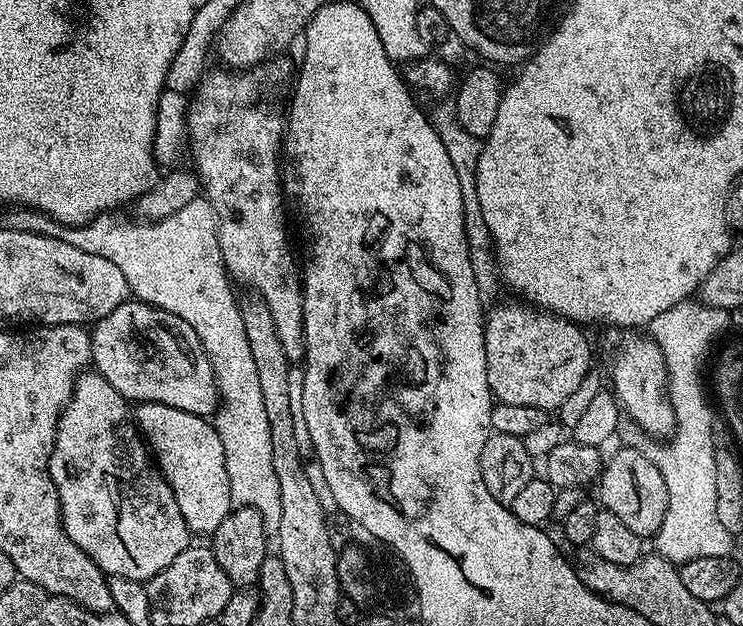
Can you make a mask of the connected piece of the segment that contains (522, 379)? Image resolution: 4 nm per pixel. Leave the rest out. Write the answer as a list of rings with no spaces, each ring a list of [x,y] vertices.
[[[504,304],[487,313],[484,341],[488,385],[499,403],[558,410],[582,378],[593,371],[592,348],[581,325],[532,306],[523,307]]]

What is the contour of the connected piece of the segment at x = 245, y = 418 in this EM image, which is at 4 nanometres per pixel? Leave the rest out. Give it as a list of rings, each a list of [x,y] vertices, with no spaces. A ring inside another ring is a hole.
[[[197,198],[166,218],[135,223],[123,224],[120,220],[112,221],[108,214],[97,215],[86,228],[89,238],[92,239],[91,251],[110,258],[110,262],[114,262],[118,270],[122,270],[132,296],[137,301],[177,315],[198,336],[202,350],[213,368],[213,378],[216,379],[220,405],[215,411],[212,425],[222,442],[233,507],[254,509],[263,520],[265,533],[279,533],[282,518],[281,484],[273,470],[269,418],[266,417],[258,366],[254,366],[254,354],[250,354],[250,342],[246,340],[246,326],[242,326],[241,305],[238,300],[236,304],[230,277],[220,263],[216,218],[212,214],[212,206],[207,200]]]

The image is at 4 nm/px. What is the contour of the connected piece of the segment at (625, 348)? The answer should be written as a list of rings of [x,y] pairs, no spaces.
[[[628,334],[624,341],[621,342],[620,348],[621,350],[617,352],[616,356],[616,364],[612,370],[612,380],[614,382],[614,386],[612,386],[614,394],[616,398],[619,400],[619,403],[623,406],[623,409],[629,412],[632,415],[633,420],[644,430],[656,435],[656,436],[664,436],[664,437],[656,437],[656,438],[666,438],[669,437],[676,430],[676,415],[672,410],[672,404],[668,401],[668,394],[666,391],[666,383],[668,378],[668,372],[665,370],[664,359],[662,358],[662,352],[658,345],[655,344],[655,341],[647,338],[645,336],[640,336],[642,334]]]

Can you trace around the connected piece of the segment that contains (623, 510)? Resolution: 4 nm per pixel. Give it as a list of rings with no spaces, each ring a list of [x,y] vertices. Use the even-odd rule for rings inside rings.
[[[639,447],[620,448],[605,459],[604,471],[600,474],[599,503],[603,511],[614,514],[629,530],[634,530],[642,538],[655,537],[656,531],[666,518],[666,482],[658,466]],[[604,503],[604,504],[603,504]]]

